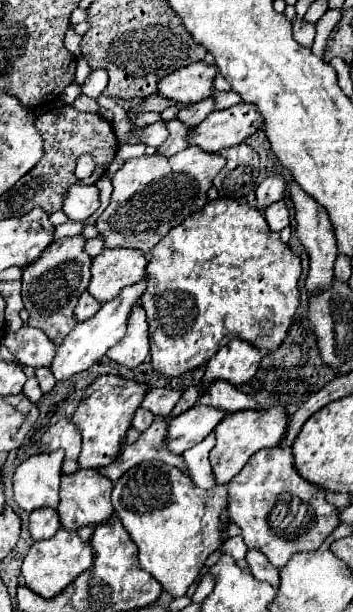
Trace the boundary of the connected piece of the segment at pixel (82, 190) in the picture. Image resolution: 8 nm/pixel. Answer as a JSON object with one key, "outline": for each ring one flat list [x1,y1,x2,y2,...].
{"outline":[[75,184,67,190,67,196,63,200,63,212,69,216,69,220,85,220,99,208,99,188,93,186,81,186]]}

